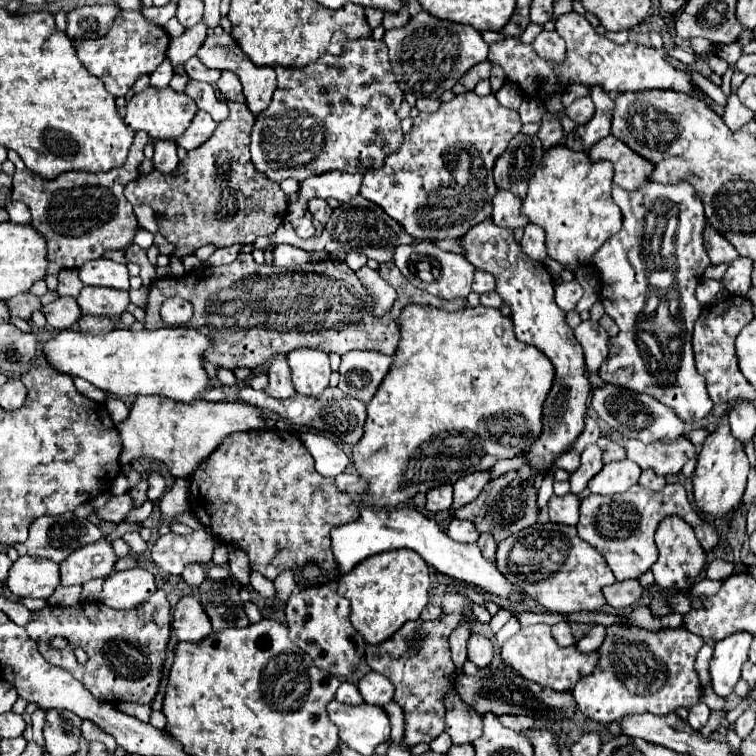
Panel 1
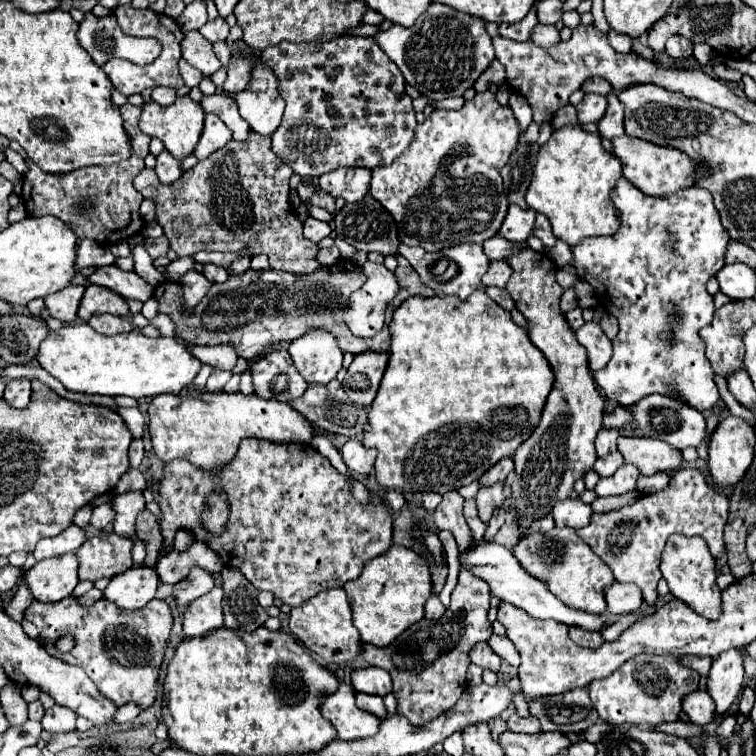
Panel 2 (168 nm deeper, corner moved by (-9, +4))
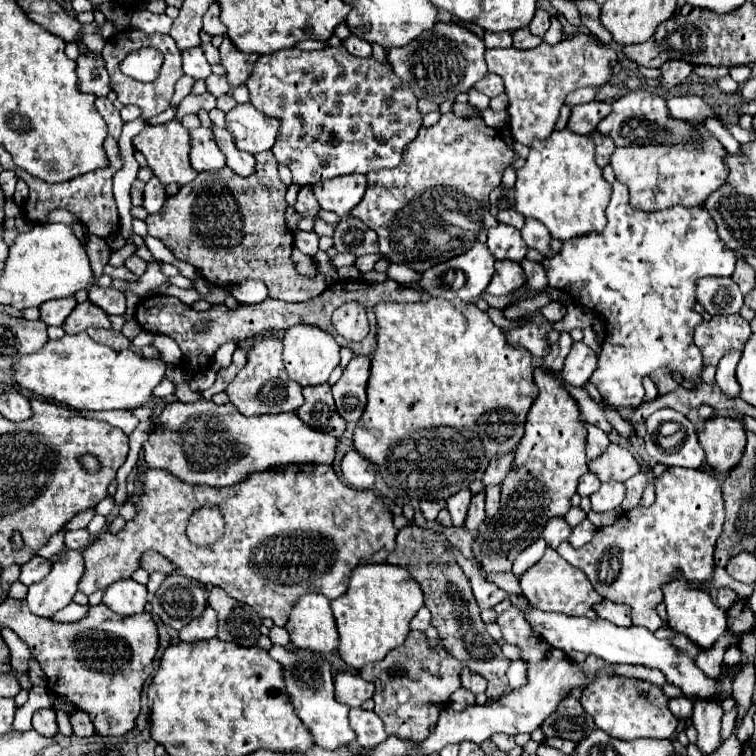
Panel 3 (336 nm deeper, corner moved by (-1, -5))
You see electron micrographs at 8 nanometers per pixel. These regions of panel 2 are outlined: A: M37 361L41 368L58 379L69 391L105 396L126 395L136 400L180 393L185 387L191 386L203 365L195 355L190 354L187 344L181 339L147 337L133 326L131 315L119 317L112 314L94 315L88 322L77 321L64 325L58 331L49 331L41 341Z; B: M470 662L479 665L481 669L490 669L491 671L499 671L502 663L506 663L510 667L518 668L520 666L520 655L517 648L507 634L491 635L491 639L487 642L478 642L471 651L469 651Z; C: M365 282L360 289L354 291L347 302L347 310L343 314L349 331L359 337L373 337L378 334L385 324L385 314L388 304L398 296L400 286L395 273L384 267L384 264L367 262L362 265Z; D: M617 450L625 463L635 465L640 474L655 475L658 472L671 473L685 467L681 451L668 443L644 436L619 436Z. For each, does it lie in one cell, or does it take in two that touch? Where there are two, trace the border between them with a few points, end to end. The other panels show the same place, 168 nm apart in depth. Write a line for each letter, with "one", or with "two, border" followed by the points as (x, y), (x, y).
A: two, border (86, 322), (97, 332), (107, 335), (132, 330), (134, 327)
B: two, border (486, 642), (495, 652), (503, 662)
C: one
D: one

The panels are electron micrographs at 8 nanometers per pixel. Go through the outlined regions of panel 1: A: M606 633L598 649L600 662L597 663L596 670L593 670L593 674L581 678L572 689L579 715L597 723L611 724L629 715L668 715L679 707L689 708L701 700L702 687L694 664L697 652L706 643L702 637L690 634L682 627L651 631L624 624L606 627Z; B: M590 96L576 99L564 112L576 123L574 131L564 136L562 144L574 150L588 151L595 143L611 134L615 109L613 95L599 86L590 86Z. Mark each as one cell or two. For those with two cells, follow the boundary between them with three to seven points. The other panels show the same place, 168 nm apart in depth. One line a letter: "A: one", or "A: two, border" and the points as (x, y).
A: one
B: two, border (590, 95), (595, 108), (592, 117), (577, 126)

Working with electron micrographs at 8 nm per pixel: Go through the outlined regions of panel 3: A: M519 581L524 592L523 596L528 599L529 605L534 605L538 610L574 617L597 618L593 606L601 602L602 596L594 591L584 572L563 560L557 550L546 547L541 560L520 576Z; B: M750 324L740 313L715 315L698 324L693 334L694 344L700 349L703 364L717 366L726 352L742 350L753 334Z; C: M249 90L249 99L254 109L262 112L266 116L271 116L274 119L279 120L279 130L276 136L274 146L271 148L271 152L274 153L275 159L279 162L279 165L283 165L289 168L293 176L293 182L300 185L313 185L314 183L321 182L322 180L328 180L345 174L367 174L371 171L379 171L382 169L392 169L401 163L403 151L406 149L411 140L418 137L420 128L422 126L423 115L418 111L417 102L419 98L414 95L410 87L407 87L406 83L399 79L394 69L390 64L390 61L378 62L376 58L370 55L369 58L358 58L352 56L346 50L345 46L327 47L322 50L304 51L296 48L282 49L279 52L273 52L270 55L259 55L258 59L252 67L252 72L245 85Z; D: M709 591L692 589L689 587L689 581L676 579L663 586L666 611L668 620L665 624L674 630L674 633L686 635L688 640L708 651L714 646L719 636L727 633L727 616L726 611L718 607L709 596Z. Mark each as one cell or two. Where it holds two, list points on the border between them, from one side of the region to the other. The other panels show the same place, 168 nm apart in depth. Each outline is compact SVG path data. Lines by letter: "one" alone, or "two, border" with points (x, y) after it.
A: one
B: one
C: one
D: one

